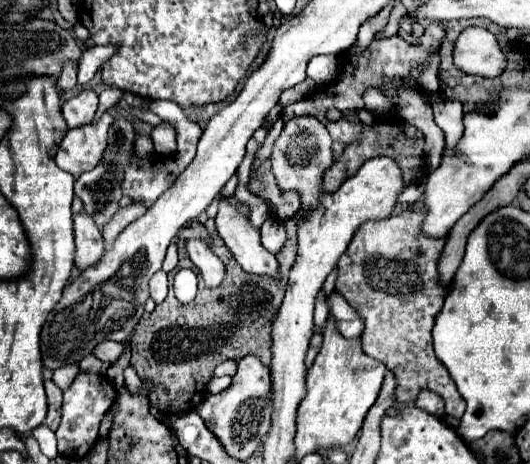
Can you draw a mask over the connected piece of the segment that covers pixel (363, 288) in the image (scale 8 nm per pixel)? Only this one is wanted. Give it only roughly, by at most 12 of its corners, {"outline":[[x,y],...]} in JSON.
{"outline":[[421,213],[363,223],[335,291],[361,315],[363,351],[459,419],[465,399],[435,357],[445,239]]}

